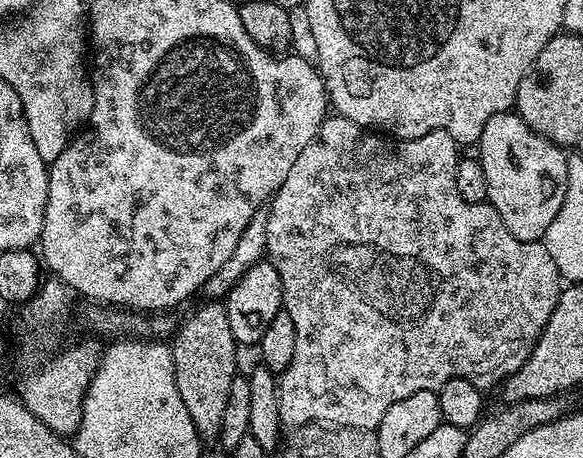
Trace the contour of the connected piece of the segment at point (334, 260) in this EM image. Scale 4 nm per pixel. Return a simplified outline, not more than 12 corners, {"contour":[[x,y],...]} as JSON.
{"contour":[[333,114],[270,200],[285,428],[499,388],[560,296],[445,131]]}

